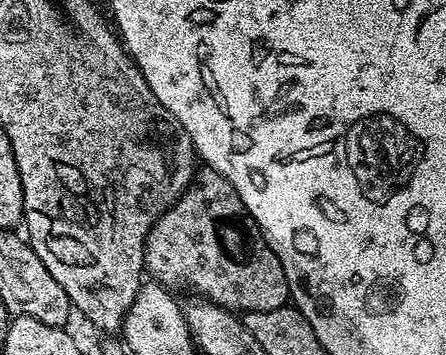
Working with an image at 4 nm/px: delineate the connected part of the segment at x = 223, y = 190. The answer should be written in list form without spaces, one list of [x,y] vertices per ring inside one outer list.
[[[208,169],[196,172],[195,181],[182,191],[168,211],[164,211],[147,233],[145,242],[145,271],[162,287],[176,288],[176,283],[190,287],[194,296],[217,303],[234,313],[246,311],[270,311],[290,302],[289,286],[279,265],[279,257],[261,236],[259,225],[247,213],[239,193],[219,173]]]

